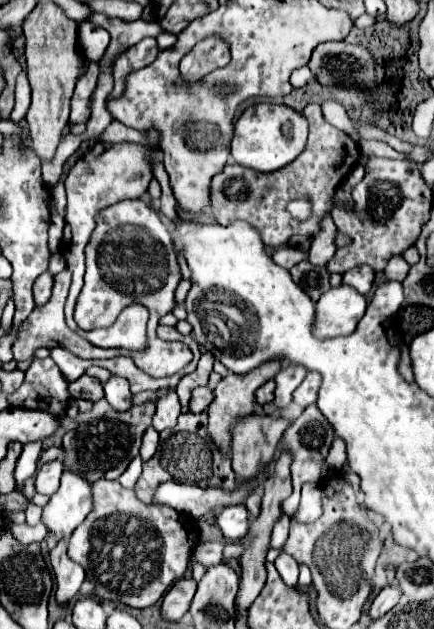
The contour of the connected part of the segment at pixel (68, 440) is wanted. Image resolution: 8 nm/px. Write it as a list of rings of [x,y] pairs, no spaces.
[[[153,403],[131,407],[127,411],[111,409],[101,419],[91,419],[87,423],[81,423],[77,429],[67,431],[63,437],[63,449],[67,451],[65,467],[75,469],[75,473],[87,477],[87,481],[117,479],[127,469],[131,459],[139,455],[141,437],[151,427],[153,415]]]

